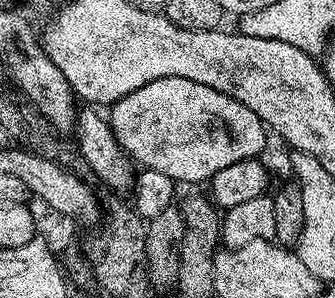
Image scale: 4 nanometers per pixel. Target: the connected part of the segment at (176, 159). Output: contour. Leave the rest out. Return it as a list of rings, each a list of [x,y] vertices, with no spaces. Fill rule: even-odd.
[[[161,77],[157,81],[149,81],[149,85],[141,85],[141,89],[133,89],[133,93],[110,104],[109,111],[112,133],[127,155],[140,168],[165,173],[166,177],[179,185],[206,184],[228,165],[244,163],[247,159],[259,159],[269,136],[268,128],[252,109],[247,109],[240,101],[225,93],[217,93],[217,89],[209,89],[209,85],[185,81],[185,77]]]

